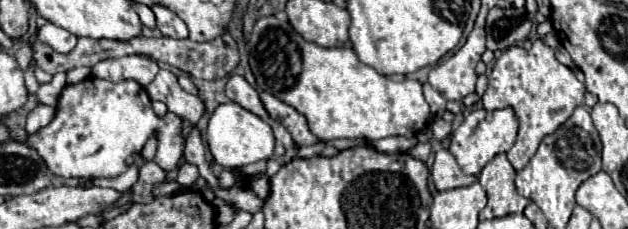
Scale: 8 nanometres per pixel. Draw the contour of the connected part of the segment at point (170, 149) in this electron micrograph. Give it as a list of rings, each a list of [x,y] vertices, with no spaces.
[[[93,77],[79,85],[67,85],[59,97],[53,121],[35,135],[29,135],[27,143],[39,151],[51,173],[61,177],[97,179],[125,173],[147,139],[153,135],[159,139],[155,157],[157,165],[165,171],[177,169],[177,163],[183,155],[181,119],[173,113],[167,113],[163,119],[159,119],[151,107],[149,95],[135,81],[111,83]]]

